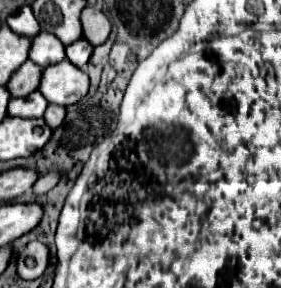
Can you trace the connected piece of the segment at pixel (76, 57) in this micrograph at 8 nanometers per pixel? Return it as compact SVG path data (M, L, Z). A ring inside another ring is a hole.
M79 39L67 47L67 59L77 67L85 67L91 53L93 53L93 45L89 45L89 41L85 39Z

